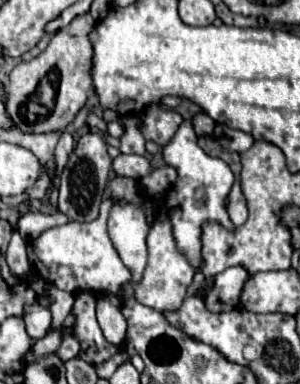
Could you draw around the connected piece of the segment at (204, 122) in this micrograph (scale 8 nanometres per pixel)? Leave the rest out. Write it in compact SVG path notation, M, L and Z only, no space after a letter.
M198 112L192 118L192 124L194 124L194 132L198 136L210 136L212 130L214 130L214 120L208 114L204 114L204 112Z

